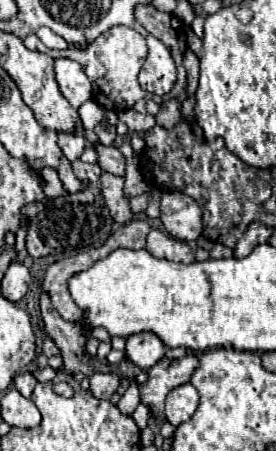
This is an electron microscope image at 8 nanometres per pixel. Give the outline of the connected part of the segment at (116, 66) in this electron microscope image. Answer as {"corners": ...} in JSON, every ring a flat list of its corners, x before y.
{"corners":[[114,26,108,32,100,34,92,44,88,44,88,48,79,49,76,47,69,47,66,50,54,50,47,48,38,36,28,36,24,40,24,44,30,50,38,50,53,58,69,58,81,64,84,72,88,74,90,82,92,82,92,98,96,104,100,104,104,110,128,110,132,108,138,100,151,99,158,105,164,101,163,97,151,94,142,90,138,84,138,72,142,68,147,57,147,44,143,36,140,36,136,30,130,30,126,26]]}

